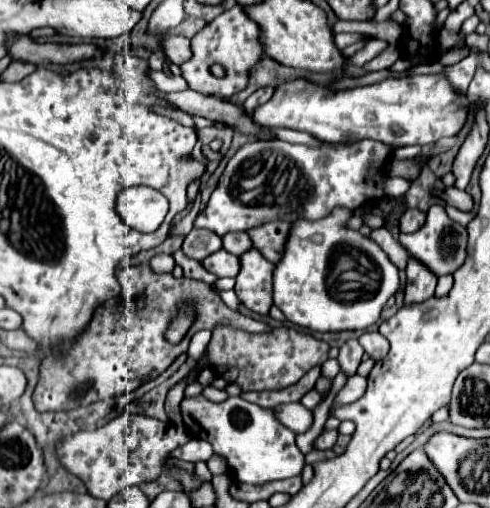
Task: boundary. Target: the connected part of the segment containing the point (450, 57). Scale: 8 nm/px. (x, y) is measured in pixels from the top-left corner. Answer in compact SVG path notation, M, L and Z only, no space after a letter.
M463 47L463 49L451 49L451 51L445 51L441 57L439 57L439 63L441 65L455 65L459 63L461 59L465 59L469 55L469 47Z

